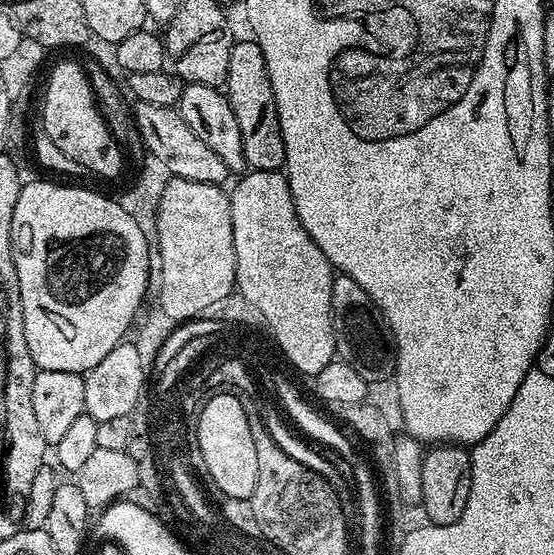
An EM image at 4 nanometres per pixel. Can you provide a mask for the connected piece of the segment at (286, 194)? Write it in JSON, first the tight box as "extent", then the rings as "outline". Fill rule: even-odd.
{"extent":[230,171,335,378],"outline":[[[248,171],[242,177],[239,188],[230,189],[231,221],[235,243],[235,282],[238,295],[243,296],[252,306],[258,308],[262,323],[275,335],[283,356],[307,378],[313,378],[325,366],[329,366],[335,355],[335,331],[331,317],[331,282],[333,269],[325,254],[309,238],[305,226],[297,220],[293,206],[293,194],[282,171]]]}

